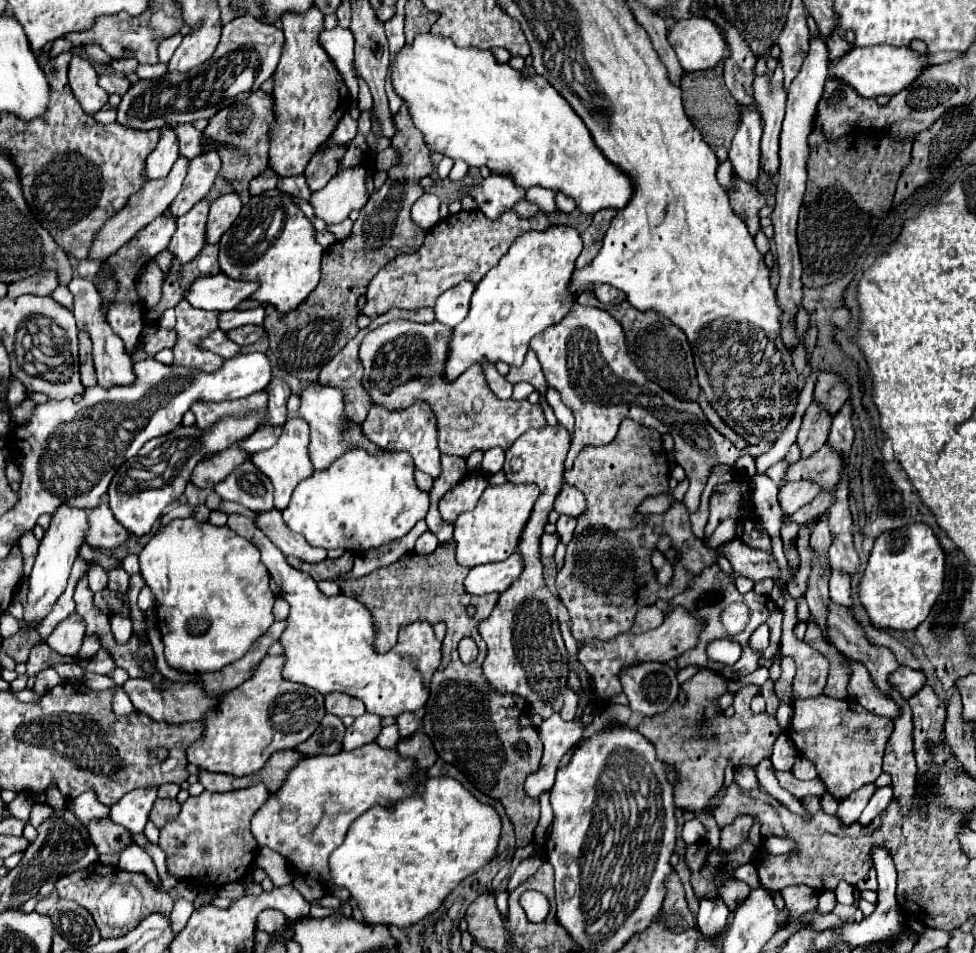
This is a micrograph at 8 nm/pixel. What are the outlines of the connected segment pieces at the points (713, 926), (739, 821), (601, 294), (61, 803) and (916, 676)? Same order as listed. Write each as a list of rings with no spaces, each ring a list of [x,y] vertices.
[[[702,898],[700,910],[698,910],[698,926],[706,934],[722,932],[722,928],[728,924],[730,908],[724,904],[724,900],[718,898]]]
[[[736,818],[730,826],[720,828],[720,846],[722,846],[722,850],[734,852],[740,844],[744,844],[752,824],[754,824],[752,818]]]
[[[594,284],[594,294],[602,300],[602,302],[622,302],[624,300],[624,294],[616,288],[612,288],[610,284]]]
[[[51,784],[50,788],[46,791],[46,799],[48,805],[50,805],[55,810],[61,810],[66,806],[66,800],[64,796],[60,793],[55,784]]]
[[[900,666],[892,676],[890,676],[892,686],[896,686],[902,694],[902,698],[912,698],[922,690],[926,684],[926,676],[920,670],[912,670],[908,666]]]

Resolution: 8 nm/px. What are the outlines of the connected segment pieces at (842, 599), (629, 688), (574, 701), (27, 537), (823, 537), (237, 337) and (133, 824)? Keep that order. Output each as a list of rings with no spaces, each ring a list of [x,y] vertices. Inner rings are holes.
[[[846,574],[830,576],[830,598],[844,608],[852,608],[852,588],[850,578],[846,578]]]
[[[640,662],[624,666],[618,674],[622,692],[628,696],[632,712],[654,716],[668,710],[678,696],[676,670],[664,662]]]
[[[568,688],[564,694],[564,710],[560,712],[560,716],[564,720],[572,720],[576,716],[578,706],[580,706],[580,692],[576,692],[574,688]]]
[[[26,530],[20,536],[20,548],[22,548],[22,554],[24,554],[24,572],[28,576],[28,572],[32,570],[32,564],[34,564],[34,554],[38,550],[38,540],[34,538],[34,534],[30,530]]]
[[[826,516],[818,518],[816,526],[810,532],[810,546],[818,552],[818,554],[828,554],[828,550],[832,544],[832,534],[828,528],[828,520]]]
[[[240,326],[230,330],[228,334],[234,342],[240,342],[240,346],[248,346],[248,344],[254,344],[264,332],[266,332],[264,326]]]
[[[158,786],[132,790],[130,794],[126,794],[126,798],[122,798],[122,802],[116,802],[110,808],[110,820],[126,826],[134,834],[142,834],[156,798]]]

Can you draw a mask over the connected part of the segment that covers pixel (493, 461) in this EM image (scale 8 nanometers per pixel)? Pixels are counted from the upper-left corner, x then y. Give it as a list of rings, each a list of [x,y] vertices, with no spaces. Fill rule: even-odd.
[[[492,448],[484,452],[484,460],[482,460],[484,470],[490,470],[490,474],[496,474],[498,470],[502,470],[502,466],[504,466],[504,450]]]

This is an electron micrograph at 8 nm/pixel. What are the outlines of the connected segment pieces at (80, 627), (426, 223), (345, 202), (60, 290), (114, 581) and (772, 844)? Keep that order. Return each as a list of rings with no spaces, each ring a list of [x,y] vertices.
[[[72,614],[54,628],[54,632],[46,638],[46,644],[62,656],[76,656],[80,652],[84,636],[86,622],[82,620],[80,614]]]
[[[424,192],[412,206],[412,222],[416,222],[424,230],[430,230],[440,222],[438,210],[440,210],[440,200],[436,198],[436,194]]]
[[[366,166],[348,168],[336,174],[322,190],[314,192],[310,204],[318,218],[326,224],[338,224],[350,216],[352,210],[360,210],[366,204]]]
[[[58,286],[50,296],[52,296],[58,304],[62,304],[64,308],[70,308],[70,310],[72,310],[72,306],[74,306],[74,298],[72,298],[72,294],[70,294],[70,290],[68,290],[66,286]]]
[[[118,564],[116,568],[108,570],[108,586],[112,586],[112,590],[126,590],[128,588],[128,572],[122,568],[122,564]]]
[[[768,838],[766,842],[764,842],[766,846],[766,850],[768,850],[768,854],[786,854],[786,852],[790,852],[790,850],[794,850],[794,842],[790,842],[790,840],[782,840],[782,838]]]

